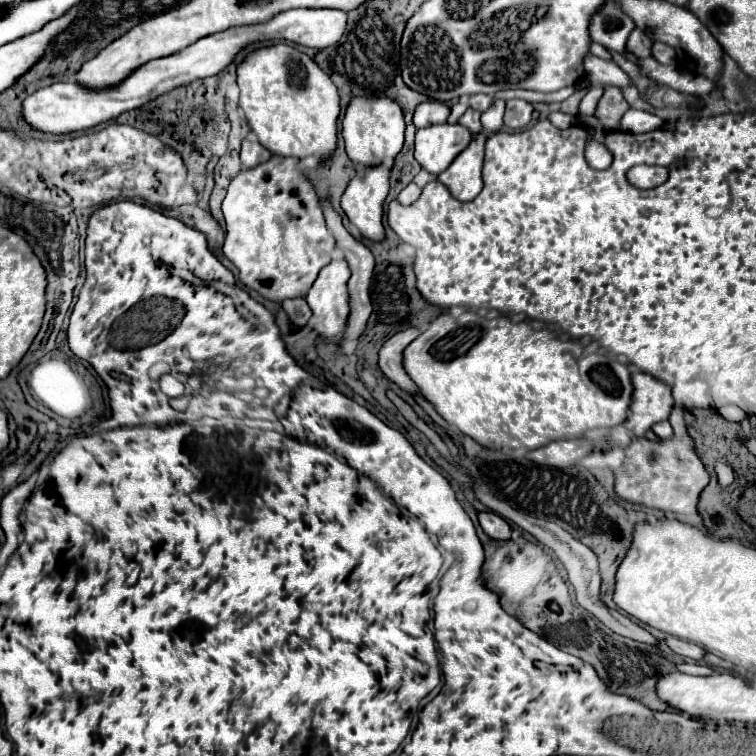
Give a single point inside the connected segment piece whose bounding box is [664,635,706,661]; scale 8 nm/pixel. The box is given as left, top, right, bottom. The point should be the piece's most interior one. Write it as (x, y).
(677, 645)

